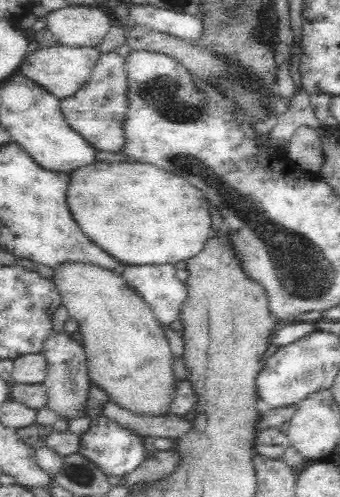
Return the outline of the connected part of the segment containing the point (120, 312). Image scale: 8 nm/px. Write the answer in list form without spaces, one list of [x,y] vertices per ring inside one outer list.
[[[64,259],[51,266],[52,280],[61,294],[68,318],[78,322],[83,337],[91,381],[106,389],[108,397],[126,407],[134,407],[144,413],[165,412],[165,404],[171,395],[171,384],[175,381],[172,371],[172,353],[164,336],[163,326],[153,315],[144,299],[123,278],[119,269],[100,266],[93,262]]]

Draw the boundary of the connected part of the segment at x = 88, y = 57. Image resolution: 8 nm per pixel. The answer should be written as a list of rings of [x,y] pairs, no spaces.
[[[52,44],[46,48],[36,48],[27,52],[18,70],[44,85],[56,97],[74,94],[91,76],[92,70],[104,52],[96,46],[67,46],[66,44]]]

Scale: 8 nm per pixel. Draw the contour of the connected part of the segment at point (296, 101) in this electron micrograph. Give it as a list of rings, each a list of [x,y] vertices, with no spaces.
[[[301,89],[300,92],[294,94],[293,101],[290,102],[290,105],[276,115],[276,125],[270,134],[270,147],[274,146],[275,140],[280,137],[290,138],[294,129],[301,124],[308,124],[314,127],[319,126],[310,107],[308,96],[309,95]]]

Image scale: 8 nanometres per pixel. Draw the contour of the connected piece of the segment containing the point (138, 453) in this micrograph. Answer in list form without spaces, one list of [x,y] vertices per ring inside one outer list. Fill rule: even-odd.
[[[91,416],[88,430],[79,435],[78,452],[94,462],[104,475],[118,477],[136,469],[147,456],[146,444],[141,436],[110,422],[103,416]]]

